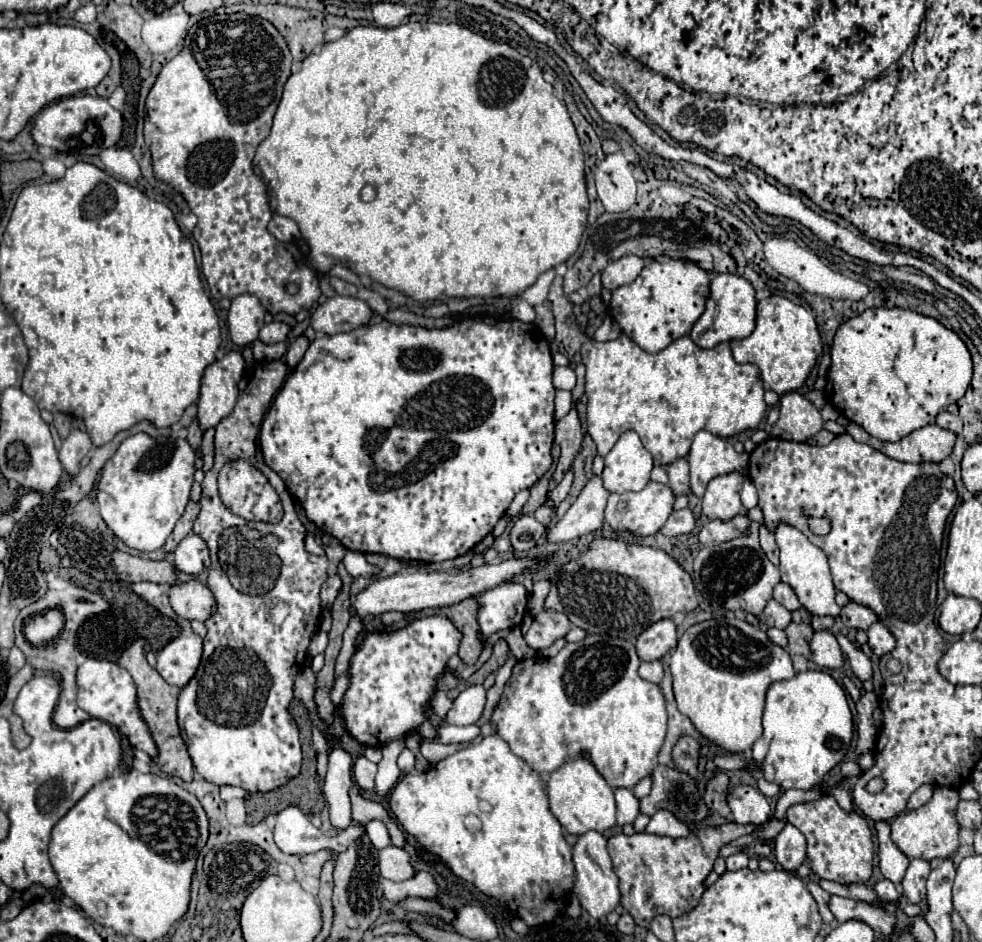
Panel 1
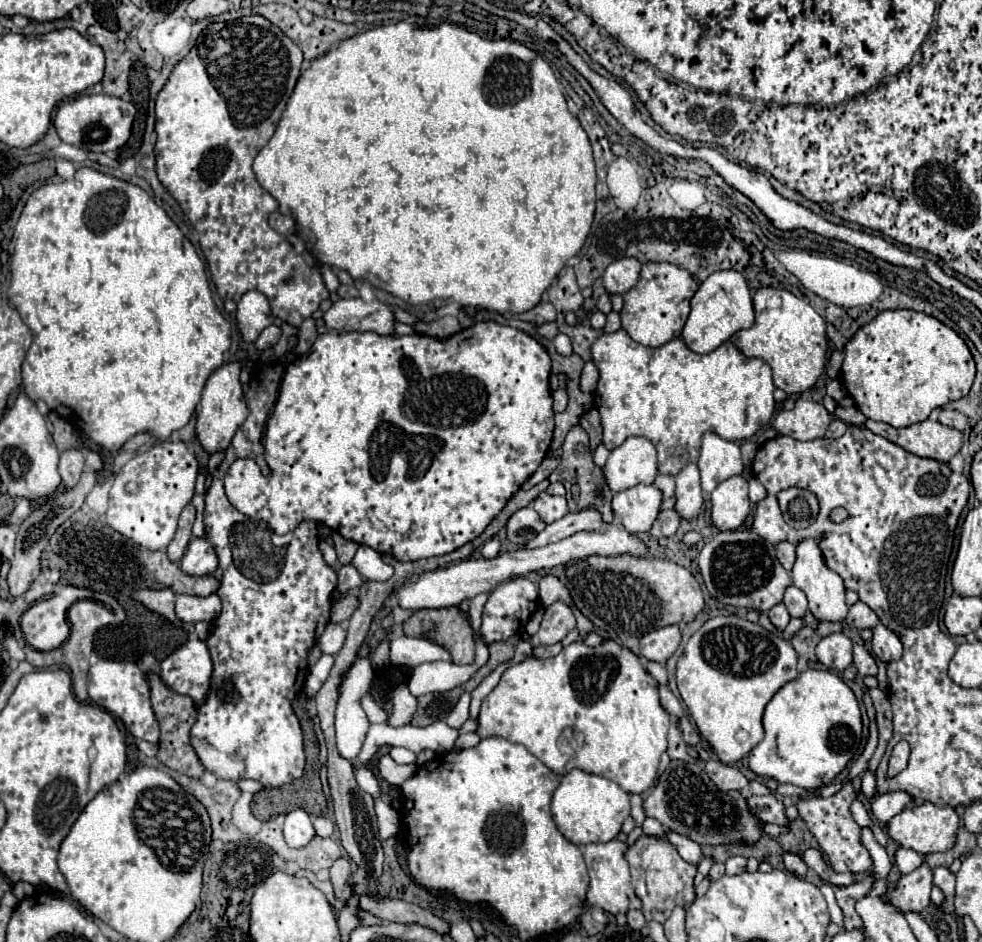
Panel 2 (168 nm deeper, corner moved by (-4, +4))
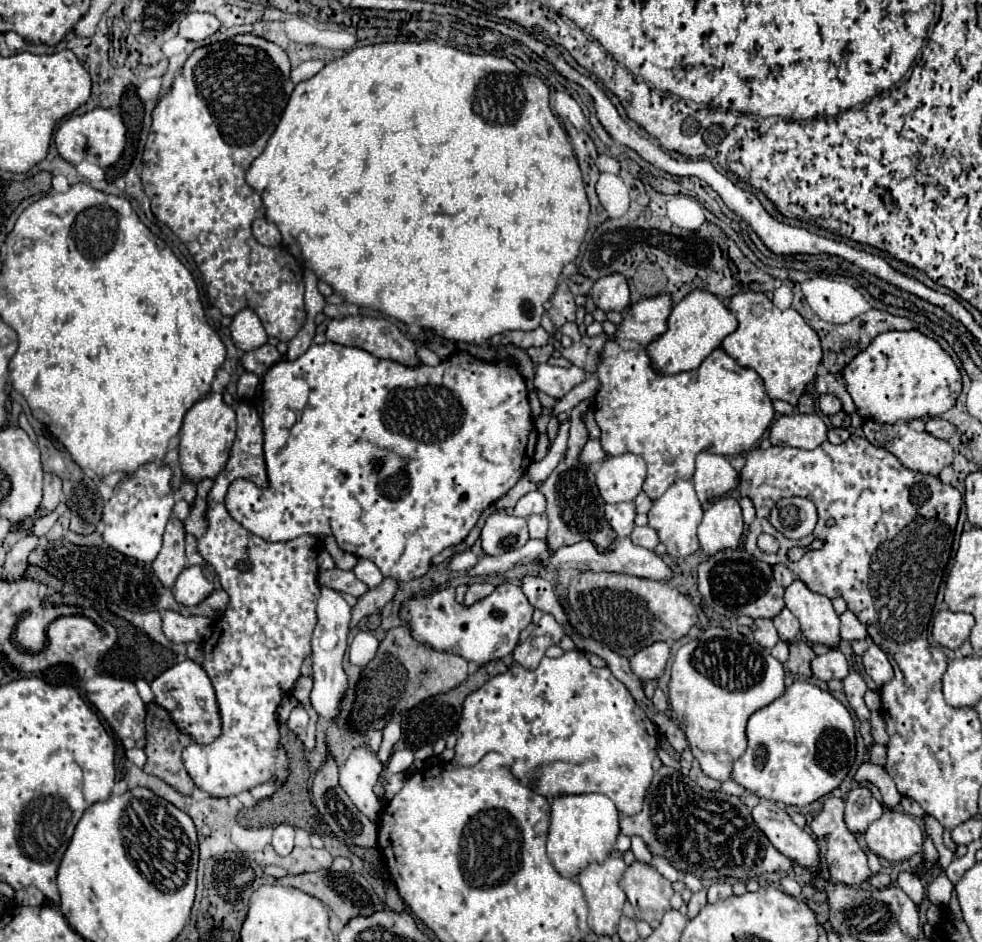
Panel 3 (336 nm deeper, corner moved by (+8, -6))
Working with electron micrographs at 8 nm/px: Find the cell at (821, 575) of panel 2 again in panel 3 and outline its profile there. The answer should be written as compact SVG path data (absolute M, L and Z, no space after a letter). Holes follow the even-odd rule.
M794 580L786 588L784 600L786 608L800 620L802 634L808 642L838 648L840 620L832 608L832 602L826 596L814 594L804 586L804 582Z

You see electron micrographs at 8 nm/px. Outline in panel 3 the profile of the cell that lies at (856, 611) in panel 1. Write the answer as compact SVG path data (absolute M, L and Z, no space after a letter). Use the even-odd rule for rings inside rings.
M846 610L842 616L840 616L840 636L844 640L864 640L868 638L868 632L866 632L866 626L856 618L856 614L852 614L850 610Z

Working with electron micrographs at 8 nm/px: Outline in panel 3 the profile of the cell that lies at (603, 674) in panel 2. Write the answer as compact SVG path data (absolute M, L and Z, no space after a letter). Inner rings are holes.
M582 650L564 652L560 658L542 658L536 670L524 670L514 664L508 672L490 678L480 690L466 696L456 736L458 740L452 758L454 766L474 766L484 754L494 750L504 756L510 772L536 794L554 800L564 794L600 792L608 796L624 816L634 816L642 810L646 790L654 776L652 760L656 758L658 748L658 730L648 720L646 712L634 702L628 688L614 678L608 668L594 668Z

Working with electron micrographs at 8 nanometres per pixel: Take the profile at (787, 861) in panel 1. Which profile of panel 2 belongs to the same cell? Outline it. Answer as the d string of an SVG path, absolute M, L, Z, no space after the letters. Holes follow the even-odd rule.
M784 852L784 866L786 866L788 872L792 872L796 876L804 876L806 870L808 870L804 860L796 852Z

